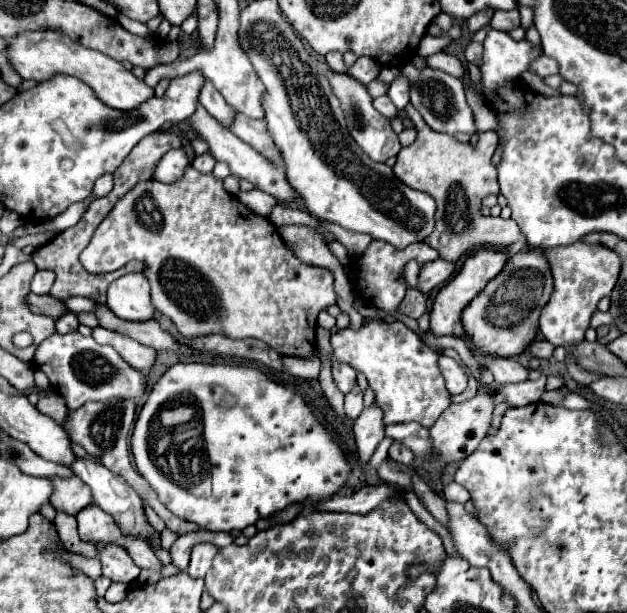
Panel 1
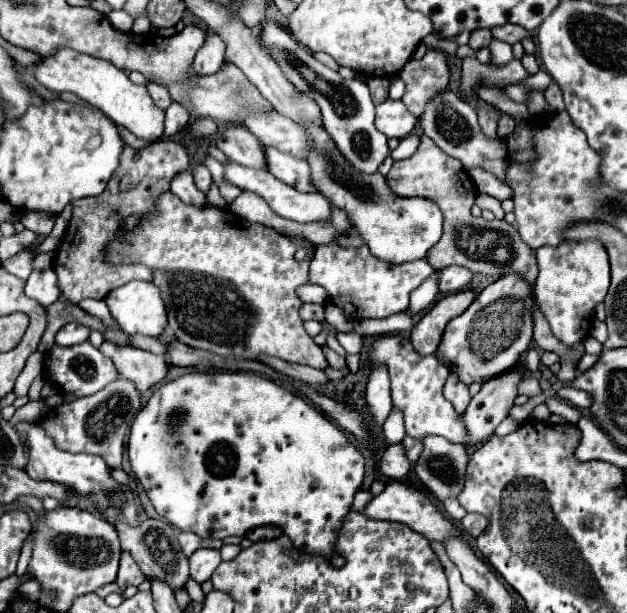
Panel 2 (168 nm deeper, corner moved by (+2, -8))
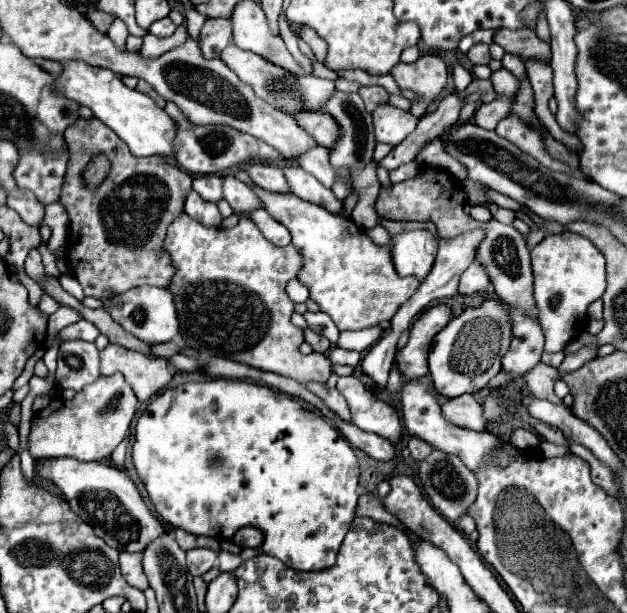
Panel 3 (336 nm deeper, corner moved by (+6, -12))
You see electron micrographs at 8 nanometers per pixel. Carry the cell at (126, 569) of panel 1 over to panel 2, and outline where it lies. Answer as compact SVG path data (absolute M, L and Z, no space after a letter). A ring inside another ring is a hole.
M122 552L122 560L120 560L120 570L118 570L118 580L116 584L120 588L126 588L126 586L138 586L146 580L146 576L142 574L142 570L138 568L138 564L134 562L134 558L130 556L130 552Z

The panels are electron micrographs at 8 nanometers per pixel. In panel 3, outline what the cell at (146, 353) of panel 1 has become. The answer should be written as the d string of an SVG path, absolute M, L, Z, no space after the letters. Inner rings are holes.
M108 344L100 352L100 368L104 376L122 372L140 402L166 388L172 380L172 370L164 358L152 358L118 344Z

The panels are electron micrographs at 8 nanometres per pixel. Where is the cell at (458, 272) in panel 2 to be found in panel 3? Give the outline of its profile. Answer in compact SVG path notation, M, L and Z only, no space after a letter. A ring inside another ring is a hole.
M472 262L460 276L460 284L458 284L458 294L474 294L480 292L488 286L488 276L484 272L484 268L476 262Z

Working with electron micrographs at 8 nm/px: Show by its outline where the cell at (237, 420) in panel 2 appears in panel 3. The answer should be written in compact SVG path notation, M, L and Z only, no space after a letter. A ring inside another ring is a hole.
M214 378L204 382L186 382L176 388L168 388L162 394L158 394L148 408L138 416L134 426L134 444L132 444L132 462L138 472L138 478L146 486L146 492L150 496L150 502L154 504L158 516L170 524L172 528L182 528L194 536L210 536L210 538L232 538L236 530L244 526L254 526L264 532L264 544L262 550L270 556L276 556L286 566L294 570L326 570L336 564L338 548L350 530L350 524L354 520L354 510L358 502L358 478L360 478L360 466L358 458L348 444L348 440L322 416L314 414L310 408L306 408L298 398L292 398L288 394L276 392L272 388L248 382L248 380L232 380L232 378Z

